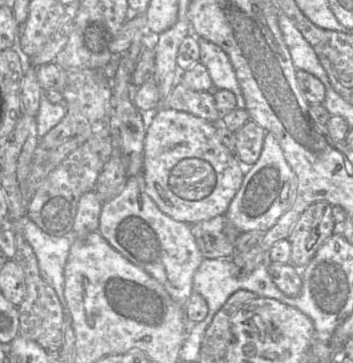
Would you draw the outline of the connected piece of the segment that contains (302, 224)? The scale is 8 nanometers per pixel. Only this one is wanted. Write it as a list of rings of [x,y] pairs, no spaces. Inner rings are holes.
[[[318,201],[308,206],[292,227],[287,240],[291,244],[290,261],[297,269],[305,267],[319,247],[333,234],[335,222],[332,217],[332,205]]]

